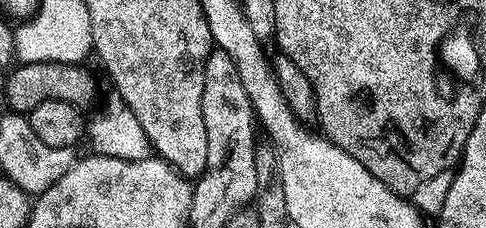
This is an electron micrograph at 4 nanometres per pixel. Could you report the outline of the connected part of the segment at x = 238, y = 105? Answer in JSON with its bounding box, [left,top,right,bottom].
[201,48,257,170]

